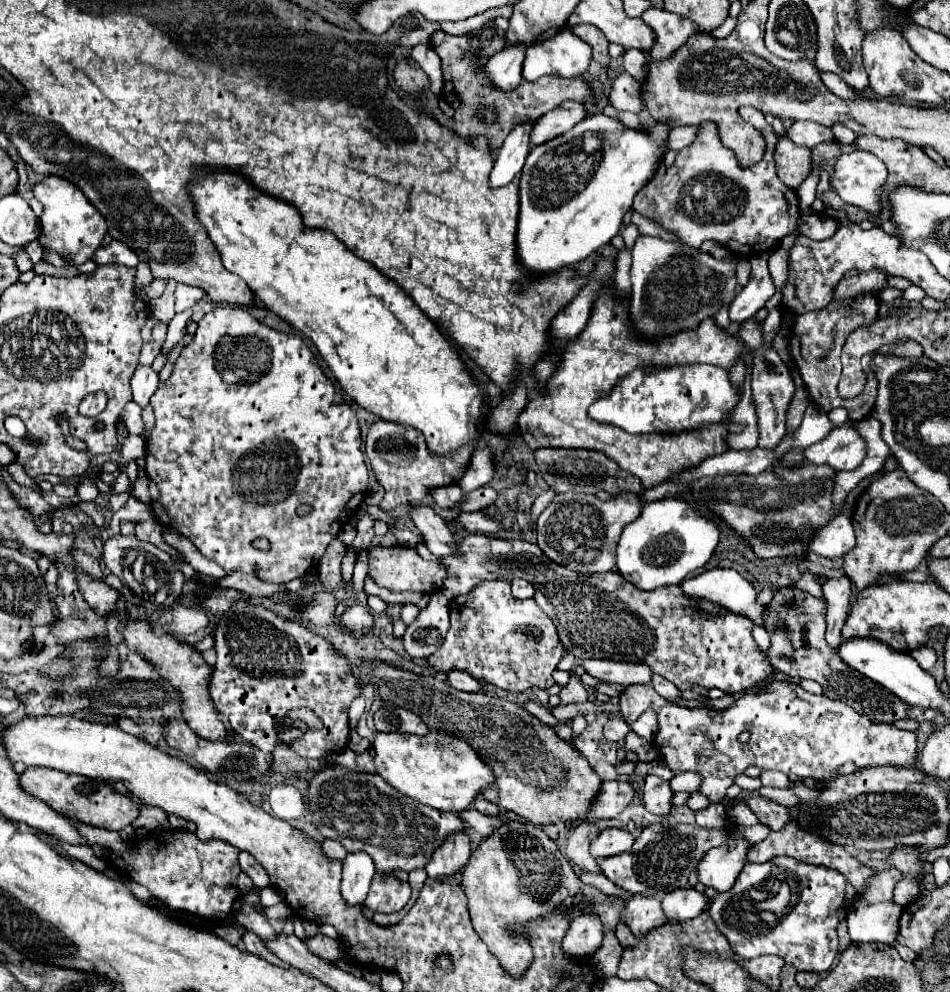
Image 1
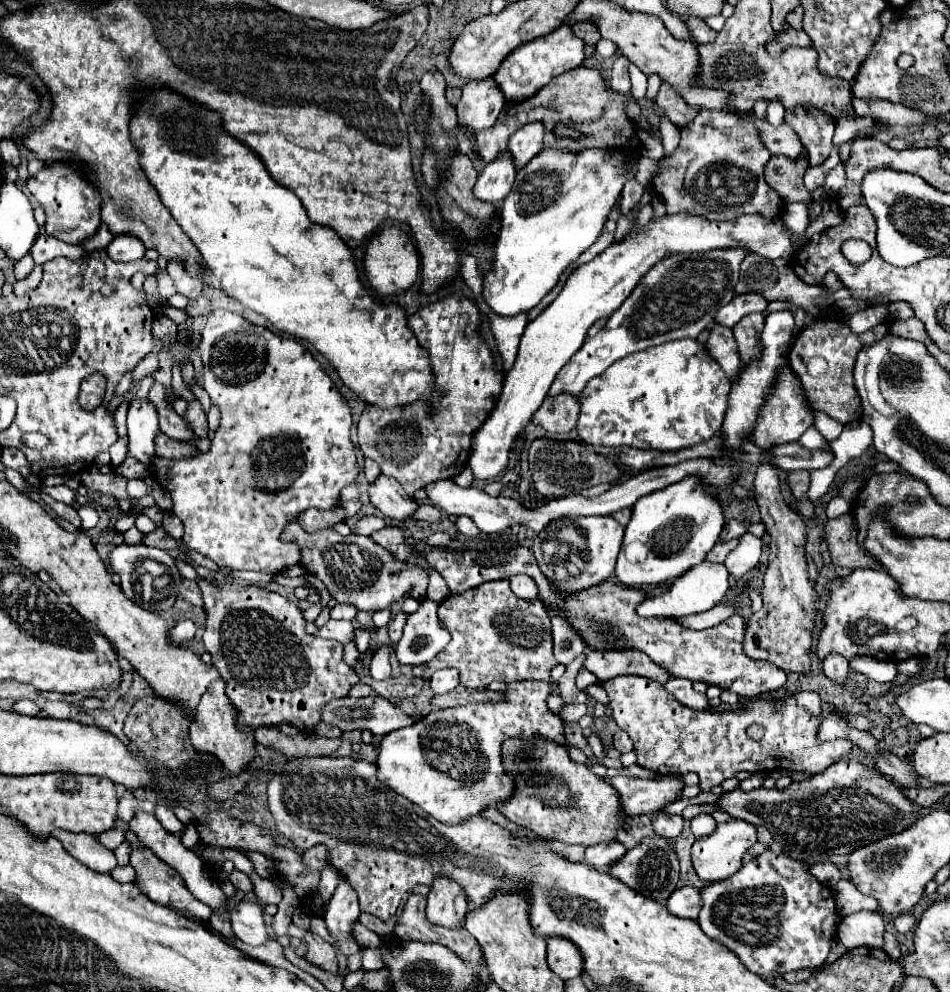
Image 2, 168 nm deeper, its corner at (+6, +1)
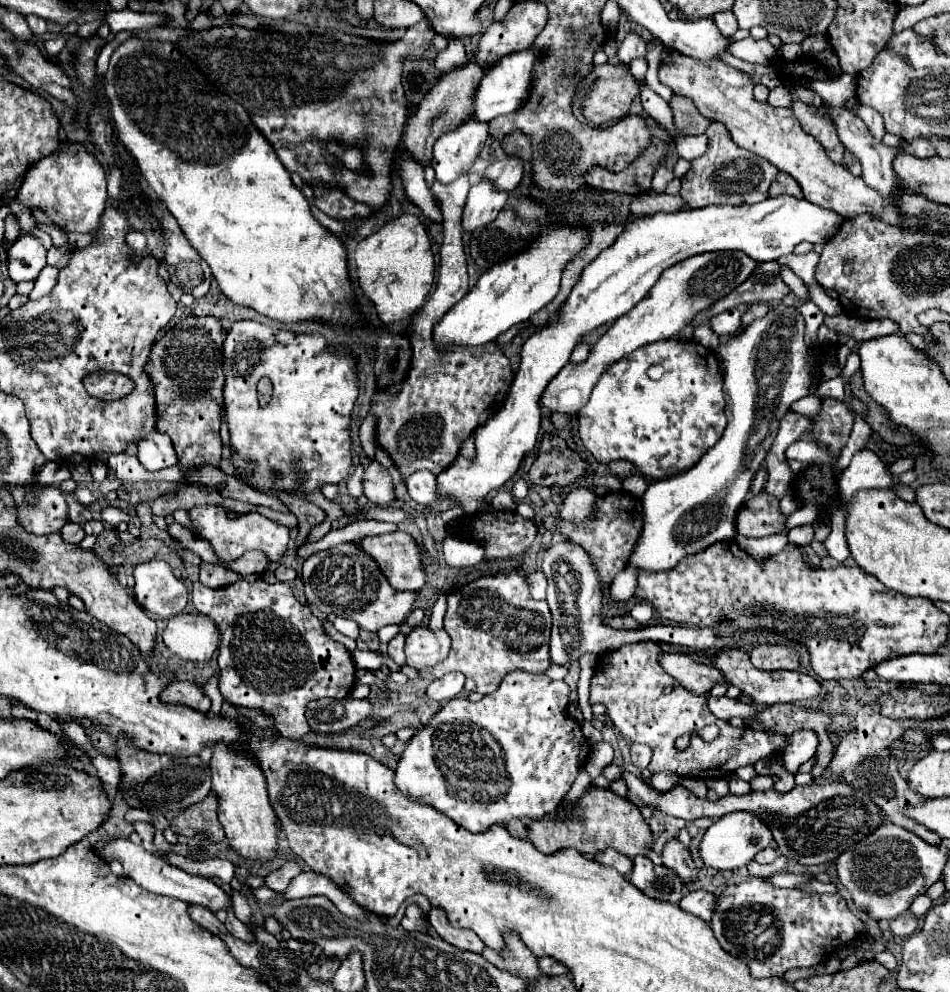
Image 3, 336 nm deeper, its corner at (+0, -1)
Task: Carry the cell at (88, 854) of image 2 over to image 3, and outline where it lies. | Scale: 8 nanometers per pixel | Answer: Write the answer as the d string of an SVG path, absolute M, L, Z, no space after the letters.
M125 837L109 841L105 849L109 849L109 861L119 861L125 867L125 875L131 877L135 883L139 883L141 887L145 887L147 891L153 891L153 893L159 893L159 895L169 895L169 897L181 899L185 903L197 903L197 905L209 907L211 911L221 911L221 909L233 911L231 897L219 885L215 885L213 881L209 881L205 877L189 875L183 869L169 865L161 857L155 857L151 851L145 851L141 845L135 845Z

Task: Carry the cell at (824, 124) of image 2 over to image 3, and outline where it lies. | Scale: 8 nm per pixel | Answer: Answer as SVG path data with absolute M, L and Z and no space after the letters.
M793 103L793 115L801 123L803 131L815 137L823 145L831 161L842 163L845 148L838 139L836 126L829 123L825 115L817 115L809 105L803 105L803 103Z

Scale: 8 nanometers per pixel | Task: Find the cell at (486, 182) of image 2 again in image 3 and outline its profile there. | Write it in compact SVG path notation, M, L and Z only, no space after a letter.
M481 179L469 191L463 211L463 231L471 233L477 227L485 227L487 223L491 223L497 217L497 213L507 205L507 201L507 191L497 191L497 187L489 183L489 179Z

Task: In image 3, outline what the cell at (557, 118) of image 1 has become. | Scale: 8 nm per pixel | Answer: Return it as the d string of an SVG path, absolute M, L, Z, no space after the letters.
M505 157L501 161L493 161L485 169L485 177L493 179L499 189L513 191L523 179L523 159L521 157Z

